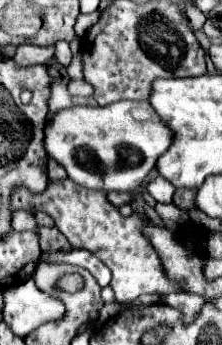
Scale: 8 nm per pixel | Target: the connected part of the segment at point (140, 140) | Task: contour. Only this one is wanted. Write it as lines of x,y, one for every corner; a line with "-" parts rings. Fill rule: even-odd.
117,101
105,107
67,107
53,113
51,119
45,121
45,151
53,157
59,165
65,167
71,181
79,183
87,189
101,189
101,191
139,191
147,173
155,167
157,157
161,157
173,139
171,129
157,117
153,107
147,101

